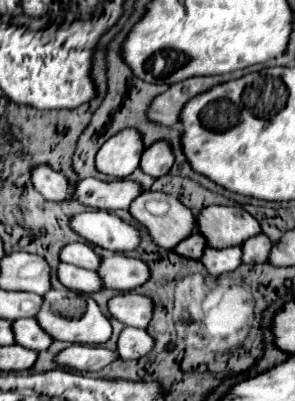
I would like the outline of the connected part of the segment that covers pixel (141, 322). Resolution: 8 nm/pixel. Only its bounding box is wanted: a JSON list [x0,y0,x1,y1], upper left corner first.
[108,292,154,328]

